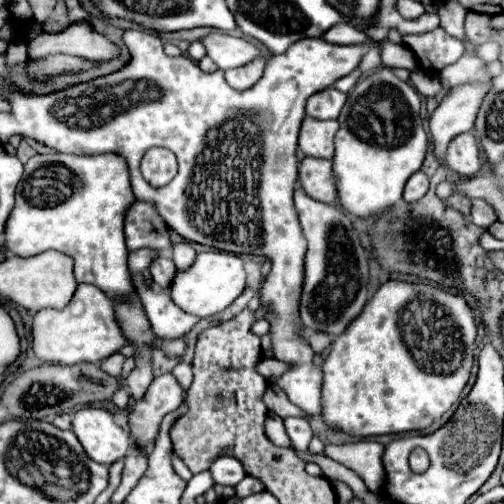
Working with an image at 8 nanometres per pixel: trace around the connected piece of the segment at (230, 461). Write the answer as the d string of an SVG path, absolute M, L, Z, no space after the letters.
M220 456L212 466L210 466L212 478L216 484L224 484L224 486L236 486L244 476L244 466L238 458L232 456Z

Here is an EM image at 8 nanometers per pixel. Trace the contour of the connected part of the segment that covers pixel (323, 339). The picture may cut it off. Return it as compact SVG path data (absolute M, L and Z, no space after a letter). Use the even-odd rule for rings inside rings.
M318 332L318 334L312 334L312 336L308 338L308 342L310 342L314 354L322 354L322 352L332 344L332 336Z

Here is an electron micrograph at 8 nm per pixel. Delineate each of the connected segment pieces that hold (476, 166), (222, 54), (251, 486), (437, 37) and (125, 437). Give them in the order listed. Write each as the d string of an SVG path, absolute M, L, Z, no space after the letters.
M466 132L464 136L456 136L456 140L452 140L452 144L448 146L446 164L460 176L476 176L480 172L482 162L478 154L478 144L470 132Z
M212 32L200 38L200 42L206 48L206 56L210 56L216 62L216 66L222 70L244 66L248 64L248 60L254 60L260 54L260 50L254 44L250 44L246 38L230 34Z
M246 476L246 478L236 486L236 494L238 494L238 496L256 494L256 492L260 492L260 490L264 490L264 484L262 484L258 478L254 478L254 476Z
M442 28L426 34L408 34L402 40L416 54L424 70L440 72L444 66L454 64L464 54L464 44L448 36Z
M82 408L82 410L78 410L72 416L72 432L78 436L86 454L98 464L108 466L116 460L122 460L130 450L130 434L114 422L110 412L106 412L102 408Z

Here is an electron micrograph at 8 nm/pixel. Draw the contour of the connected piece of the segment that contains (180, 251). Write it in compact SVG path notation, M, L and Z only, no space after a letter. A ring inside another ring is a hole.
M180 242L174 246L174 264L176 268L188 268L188 264L192 264L196 252L188 242Z

